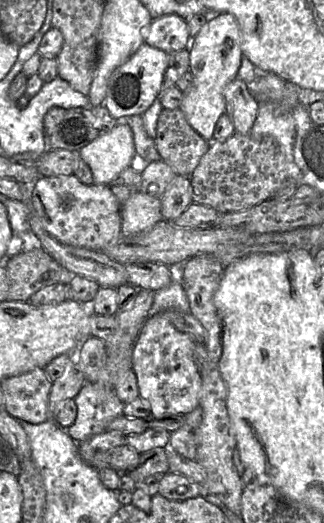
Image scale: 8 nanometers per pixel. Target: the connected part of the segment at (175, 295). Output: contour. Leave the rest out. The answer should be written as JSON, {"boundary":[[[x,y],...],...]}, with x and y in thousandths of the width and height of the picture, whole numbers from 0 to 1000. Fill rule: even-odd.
{"boundary":[[[528,509],[525,518],[534,535],[522,547],[475,556],[463,602],[500,598],[512,593],[586,597],[583,576],[562,541],[562,509]]]}

